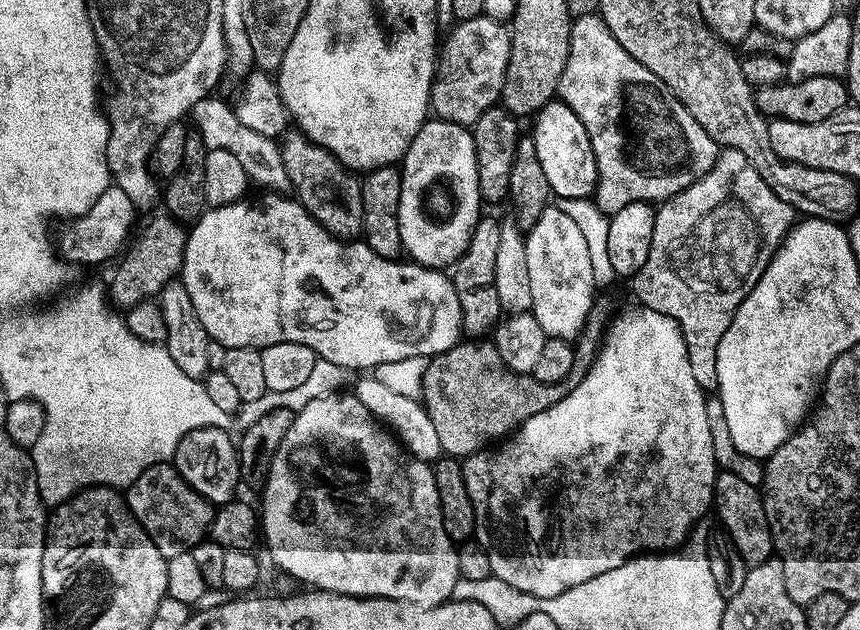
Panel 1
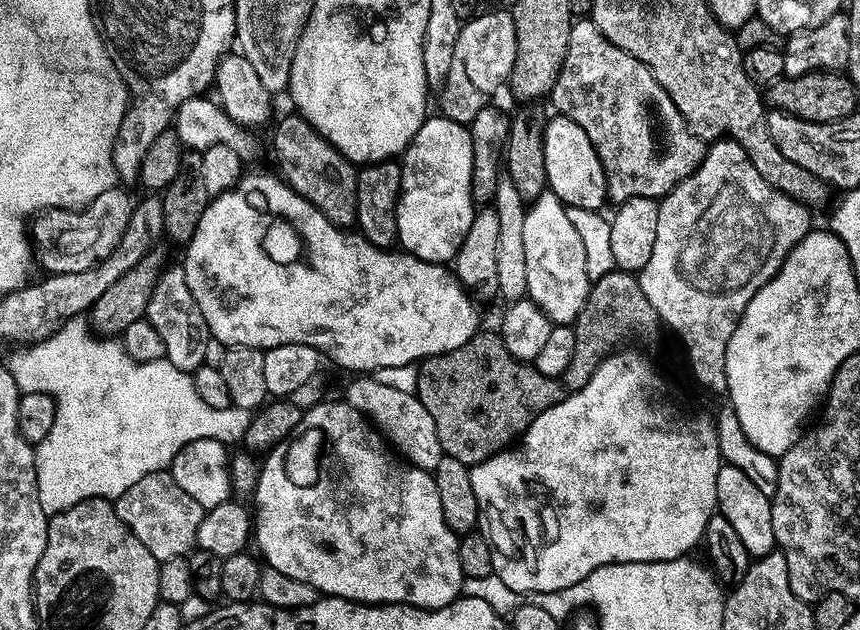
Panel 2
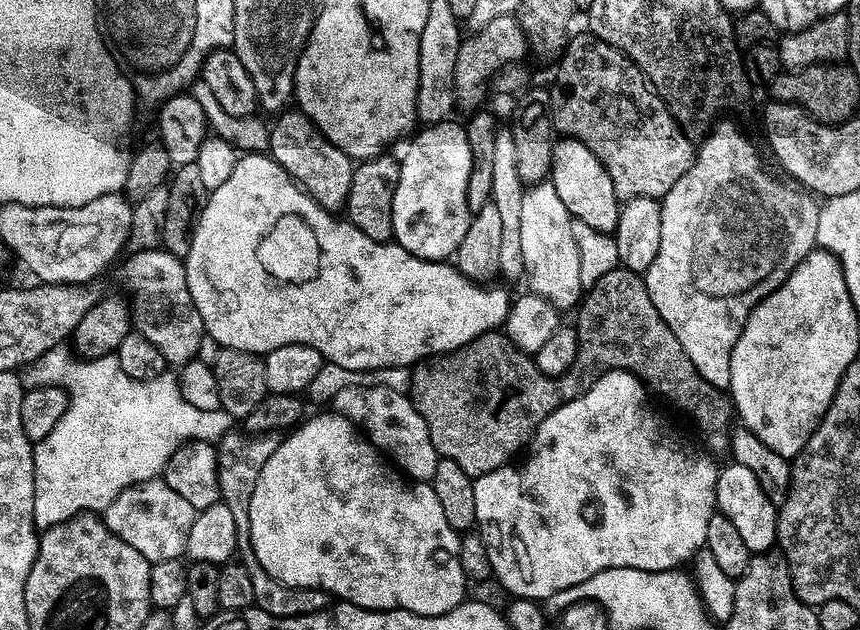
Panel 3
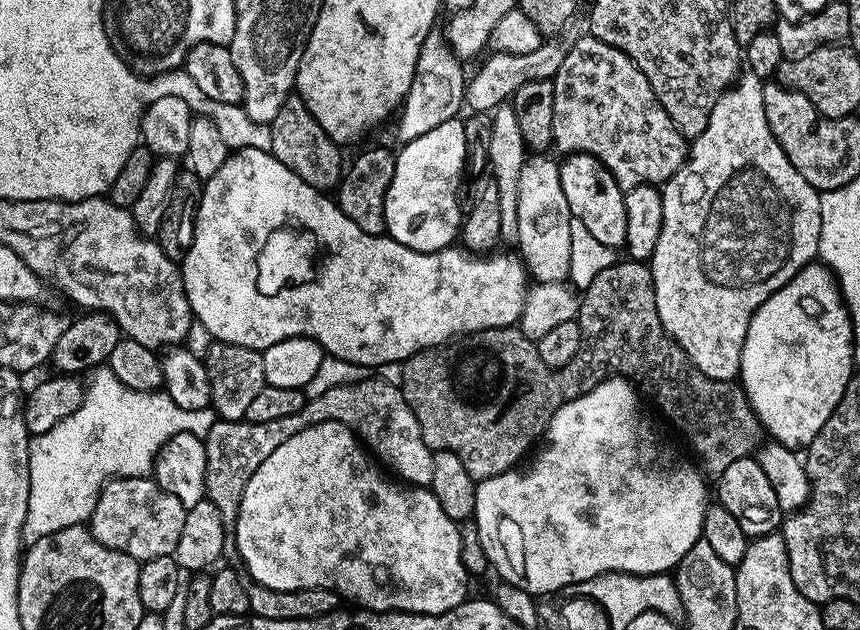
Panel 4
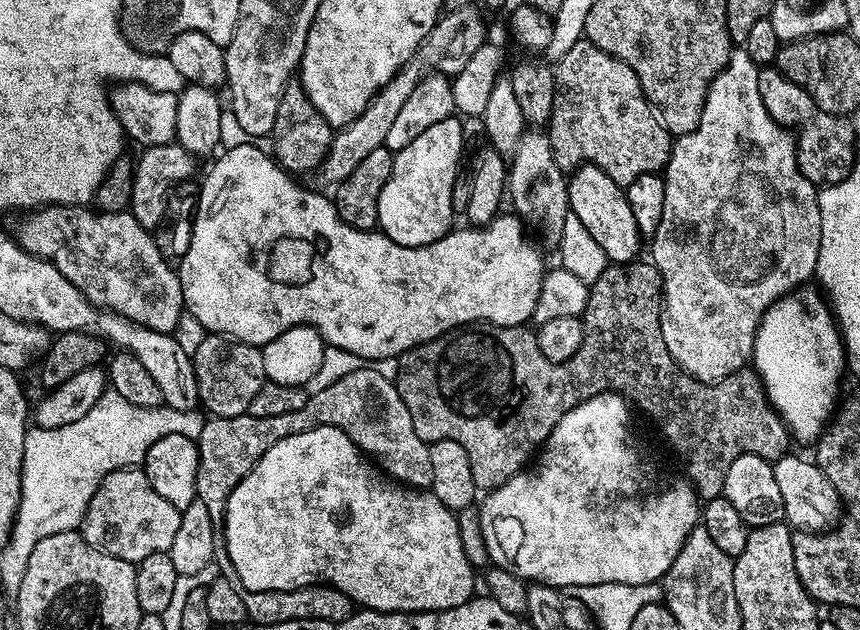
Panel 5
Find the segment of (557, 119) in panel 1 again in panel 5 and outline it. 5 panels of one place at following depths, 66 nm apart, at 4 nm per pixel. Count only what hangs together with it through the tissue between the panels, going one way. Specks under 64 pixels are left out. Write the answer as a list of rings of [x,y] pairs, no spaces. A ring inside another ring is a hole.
[[[582,164],[567,177],[568,206],[579,221],[589,230],[591,237],[602,246],[608,261],[614,264],[630,264],[637,259],[642,237],[634,213],[630,210],[627,191],[610,178],[598,166]]]

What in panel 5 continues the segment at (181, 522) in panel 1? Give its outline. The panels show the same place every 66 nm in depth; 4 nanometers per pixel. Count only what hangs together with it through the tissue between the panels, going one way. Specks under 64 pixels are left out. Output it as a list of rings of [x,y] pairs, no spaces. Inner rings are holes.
[[[139,467],[119,468],[106,474],[94,498],[90,498],[90,506],[78,531],[90,546],[137,565],[142,558],[150,558],[150,554],[171,549],[174,534],[178,534],[180,514],[181,509],[170,506],[170,502],[150,486]]]

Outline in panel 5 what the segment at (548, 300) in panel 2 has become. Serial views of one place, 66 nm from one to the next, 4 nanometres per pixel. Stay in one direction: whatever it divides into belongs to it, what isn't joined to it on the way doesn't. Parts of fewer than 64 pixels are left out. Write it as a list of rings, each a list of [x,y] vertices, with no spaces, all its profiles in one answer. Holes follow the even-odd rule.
[[[528,130],[520,140],[519,146],[510,158],[508,170],[507,195],[517,213],[525,221],[540,220],[540,228],[544,236],[552,242],[559,241],[563,234],[563,223],[570,211],[568,206],[568,181],[565,169],[554,162],[552,143],[547,131]]]

